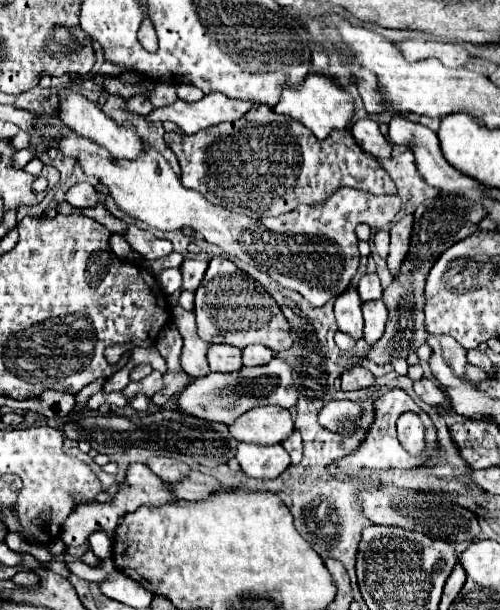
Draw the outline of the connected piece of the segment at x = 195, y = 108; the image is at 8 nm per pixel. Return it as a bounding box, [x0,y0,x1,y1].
[145,93,253,135]

